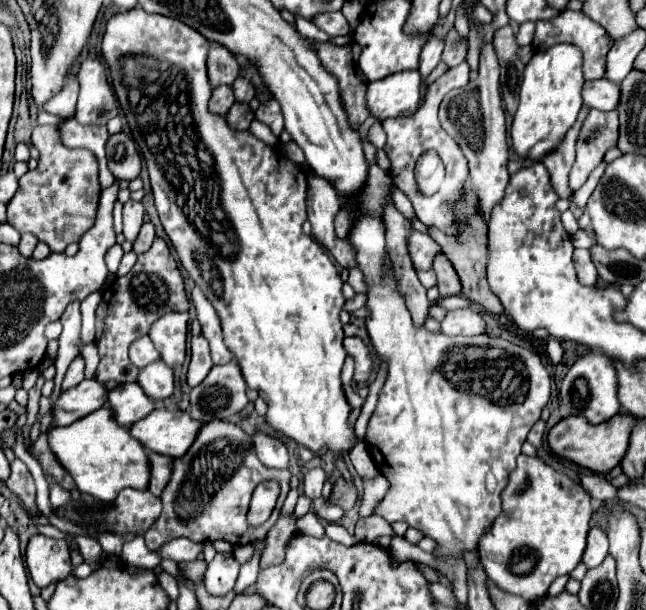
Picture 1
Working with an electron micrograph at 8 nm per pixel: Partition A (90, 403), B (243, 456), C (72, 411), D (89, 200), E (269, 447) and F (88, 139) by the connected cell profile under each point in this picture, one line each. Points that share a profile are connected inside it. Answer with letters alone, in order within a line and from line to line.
A C
B
D
E
F

